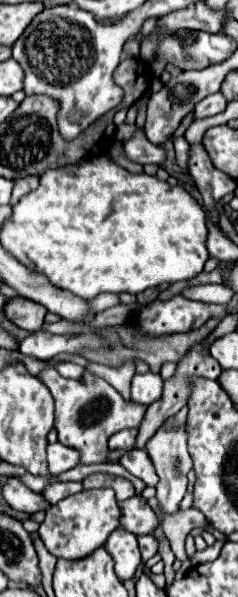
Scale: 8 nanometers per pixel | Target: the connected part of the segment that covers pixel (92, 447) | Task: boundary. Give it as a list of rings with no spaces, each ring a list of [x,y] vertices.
[[[46,369],[38,375],[38,379],[50,389],[56,401],[54,427],[58,431],[58,441],[80,453],[80,465],[106,463],[110,435],[122,429],[138,429],[148,409],[144,405],[124,401],[110,383],[90,371],[86,371],[82,379],[64,379],[56,369]]]

